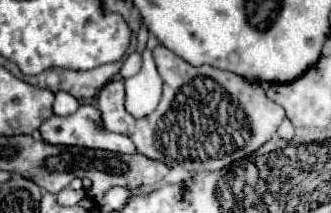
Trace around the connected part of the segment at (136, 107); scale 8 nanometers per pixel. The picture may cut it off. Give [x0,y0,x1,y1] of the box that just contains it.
[125,48,163,118]

